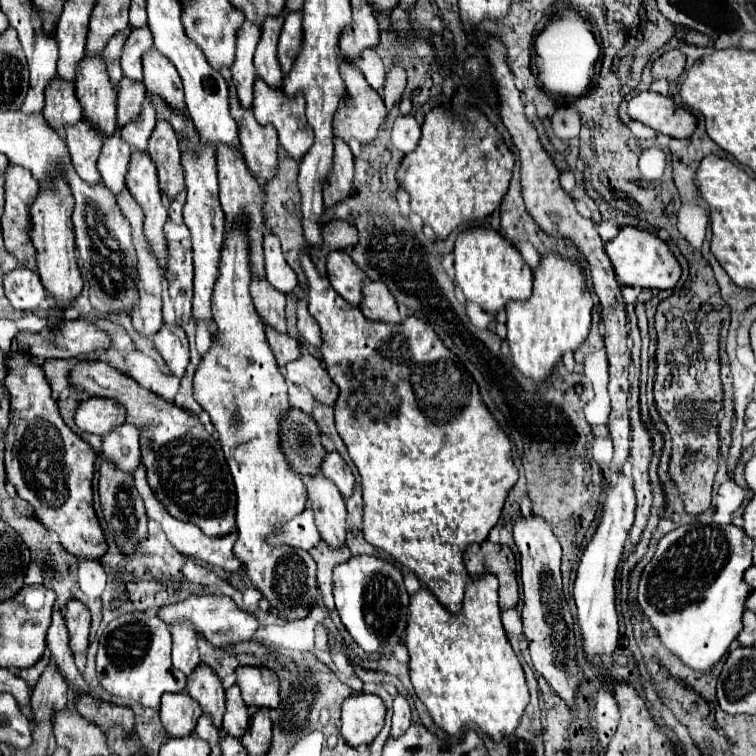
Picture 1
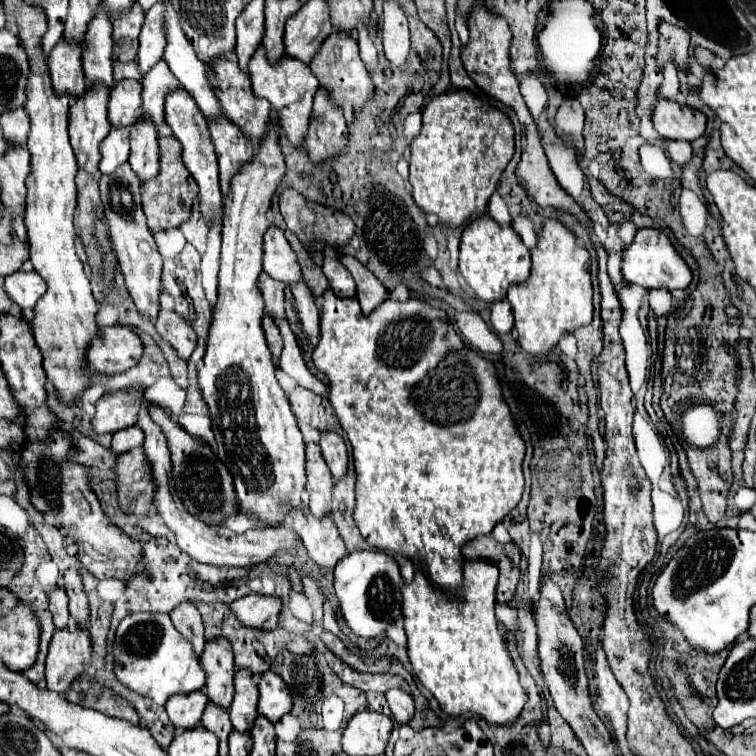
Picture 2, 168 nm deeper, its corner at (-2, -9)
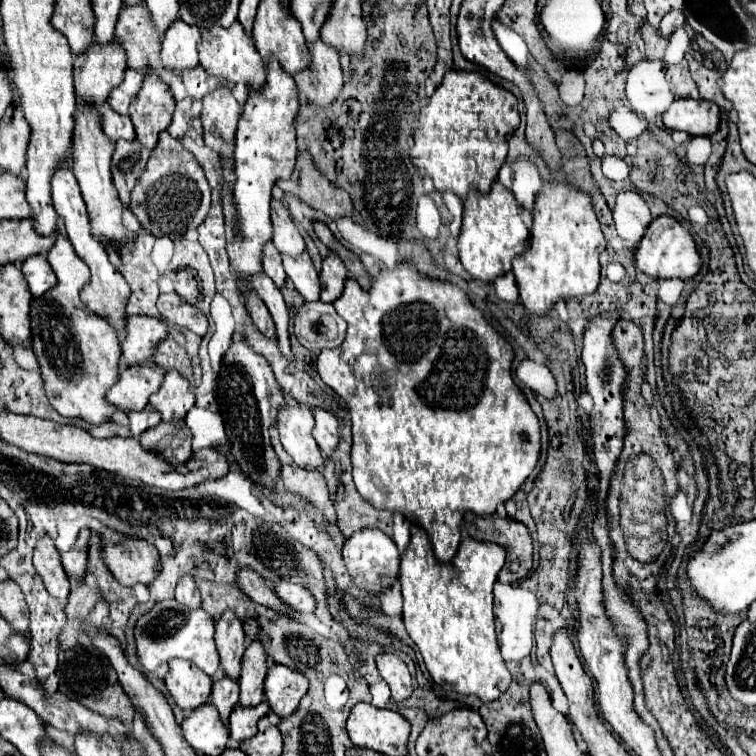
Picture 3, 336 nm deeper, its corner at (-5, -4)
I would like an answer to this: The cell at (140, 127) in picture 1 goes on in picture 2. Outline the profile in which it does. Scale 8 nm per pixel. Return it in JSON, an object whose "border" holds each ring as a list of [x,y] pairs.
{"border":[[[158,62],[142,80],[144,92],[142,92],[142,118],[146,122],[152,122],[156,128],[164,126],[164,96],[178,88],[180,82],[174,78],[166,62]]]}

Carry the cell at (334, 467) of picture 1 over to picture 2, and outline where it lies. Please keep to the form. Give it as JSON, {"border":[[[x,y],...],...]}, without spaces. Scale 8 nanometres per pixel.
{"border":[[[326,432],[320,438],[320,448],[322,448],[322,458],[328,464],[332,478],[334,480],[342,480],[346,478],[346,470],[348,470],[348,452],[346,446],[342,442],[342,438],[334,432]]]}

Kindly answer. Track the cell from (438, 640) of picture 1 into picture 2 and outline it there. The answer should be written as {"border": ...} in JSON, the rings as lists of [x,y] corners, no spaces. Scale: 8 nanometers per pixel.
{"border":[[[464,562],[464,584],[460,594],[456,594],[454,602],[446,600],[438,590],[430,586],[420,568],[416,568],[416,576],[410,584],[402,588],[402,614],[408,636],[408,656],[412,662],[412,670],[418,682],[428,688],[438,700],[440,708],[448,716],[462,716],[474,712],[482,716],[488,724],[496,726],[512,726],[522,714],[526,704],[526,692],[520,684],[518,670],[510,658],[506,646],[506,634],[500,628],[494,606],[496,606],[496,584],[498,584],[498,568],[490,562]]]}

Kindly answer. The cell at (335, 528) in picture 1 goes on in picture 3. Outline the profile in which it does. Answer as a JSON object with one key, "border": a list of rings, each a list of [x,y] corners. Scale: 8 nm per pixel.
{"border":[[[285,395],[285,407],[281,407],[277,425],[283,449],[293,457],[293,461],[303,469],[323,469],[323,455],[311,435],[313,431],[313,413],[307,405],[293,401]]]}

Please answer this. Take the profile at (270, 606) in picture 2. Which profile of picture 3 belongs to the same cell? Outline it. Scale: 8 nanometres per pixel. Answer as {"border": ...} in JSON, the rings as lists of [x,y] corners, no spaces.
{"border":[[[281,581],[275,585],[275,593],[287,603],[291,605],[291,609],[299,611],[299,613],[313,613],[315,611],[315,597],[313,593],[303,587],[303,585],[295,585],[295,583],[287,583],[287,581]]]}

